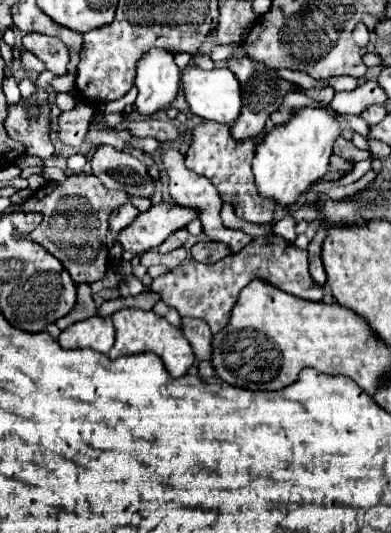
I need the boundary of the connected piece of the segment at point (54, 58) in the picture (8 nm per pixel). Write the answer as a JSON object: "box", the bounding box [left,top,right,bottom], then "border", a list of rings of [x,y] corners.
{"box":[23,33,69,75],"border":[[[27,33],[23,37],[23,47],[35,57],[39,57],[51,73],[63,75],[67,71],[69,51],[67,51],[67,45],[59,41],[57,37],[49,37],[41,33]]]}

